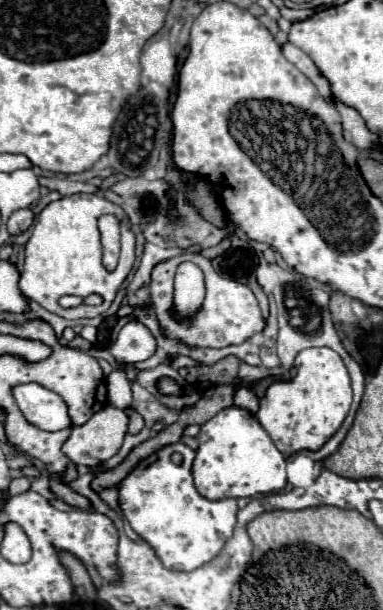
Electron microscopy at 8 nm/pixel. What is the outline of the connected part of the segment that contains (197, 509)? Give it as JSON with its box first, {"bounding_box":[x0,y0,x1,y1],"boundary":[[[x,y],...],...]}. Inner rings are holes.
{"bounding_box":[119,445,239,571],"boundary":[[[167,445],[143,459],[119,483],[121,509],[131,529],[155,549],[157,557],[167,569],[175,571],[193,571],[217,557],[235,529],[239,509],[237,499],[209,501],[199,495],[191,475],[193,459],[195,451],[187,445]],[[175,451],[183,455],[181,465],[175,465],[171,461],[171,453]]]}

